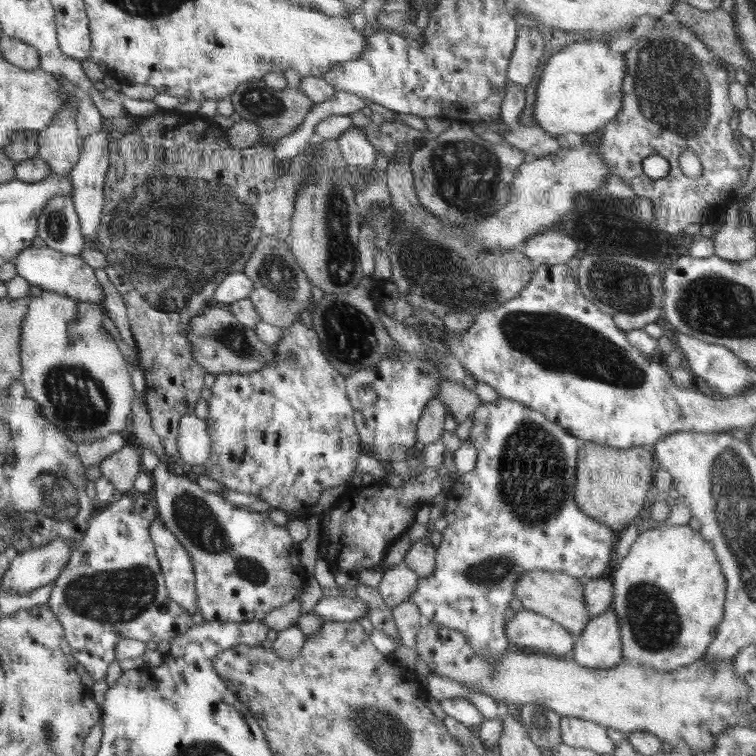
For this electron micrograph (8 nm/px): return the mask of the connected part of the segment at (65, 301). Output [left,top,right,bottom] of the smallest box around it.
[20,290,134,443]

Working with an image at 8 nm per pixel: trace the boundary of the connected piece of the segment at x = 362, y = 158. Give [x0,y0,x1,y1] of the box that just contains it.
[336,125,377,168]

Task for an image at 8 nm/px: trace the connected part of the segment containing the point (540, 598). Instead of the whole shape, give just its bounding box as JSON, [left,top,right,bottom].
[513,571,592,637]

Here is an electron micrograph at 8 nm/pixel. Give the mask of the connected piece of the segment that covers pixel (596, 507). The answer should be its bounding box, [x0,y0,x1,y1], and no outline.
[575,441,657,535]

